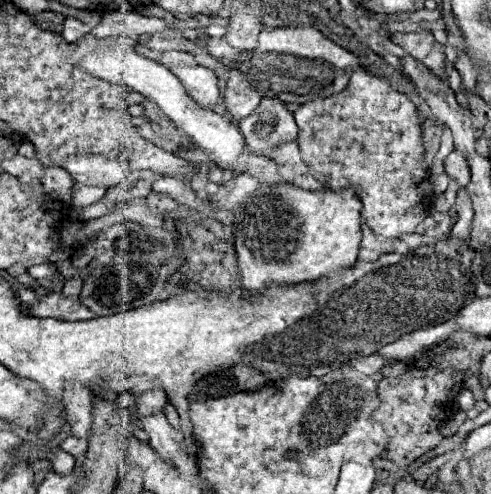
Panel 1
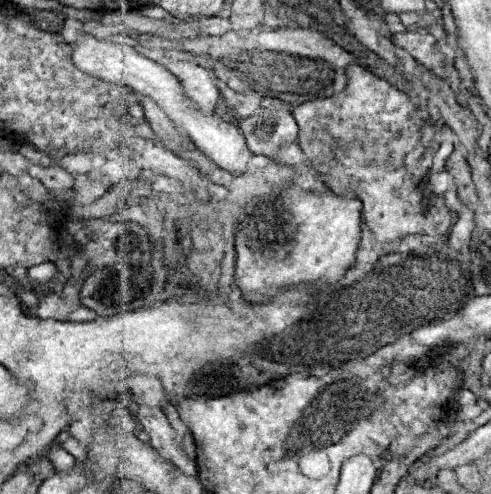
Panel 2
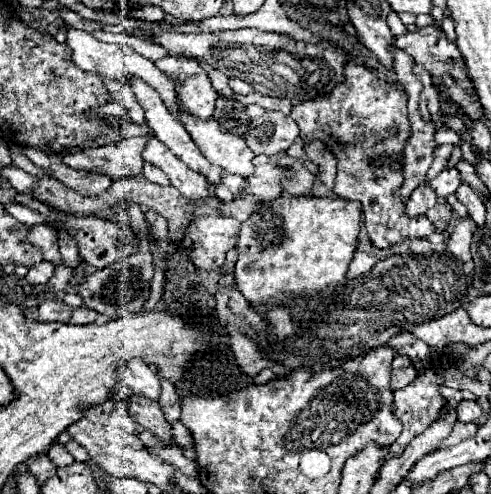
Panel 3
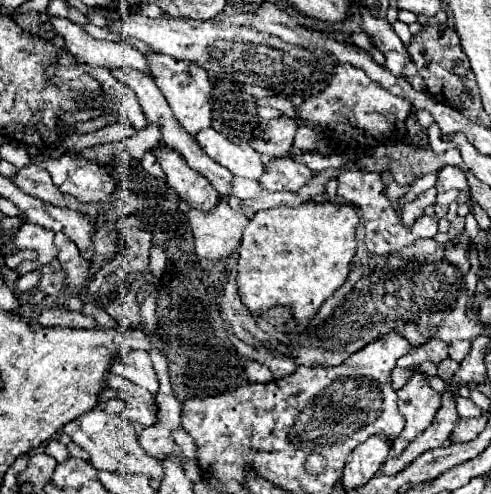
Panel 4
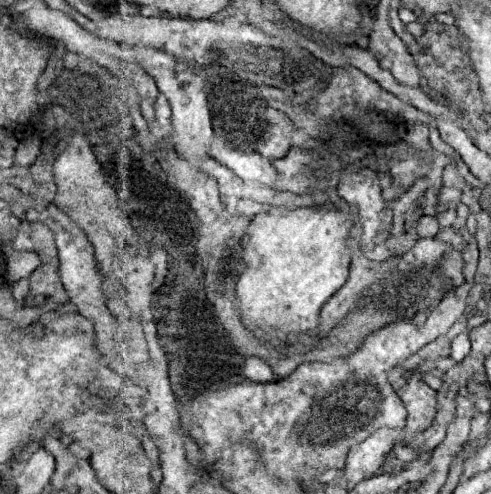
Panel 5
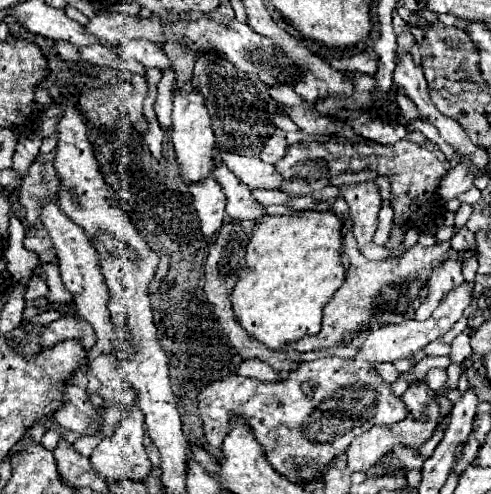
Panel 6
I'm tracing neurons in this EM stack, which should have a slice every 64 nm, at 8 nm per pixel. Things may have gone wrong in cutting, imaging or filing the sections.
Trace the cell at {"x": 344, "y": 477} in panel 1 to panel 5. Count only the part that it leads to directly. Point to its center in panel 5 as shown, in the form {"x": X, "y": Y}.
{"x": 366, "y": 457}

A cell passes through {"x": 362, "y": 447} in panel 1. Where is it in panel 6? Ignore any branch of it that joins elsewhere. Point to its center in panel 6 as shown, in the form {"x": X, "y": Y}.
{"x": 301, "y": 435}

